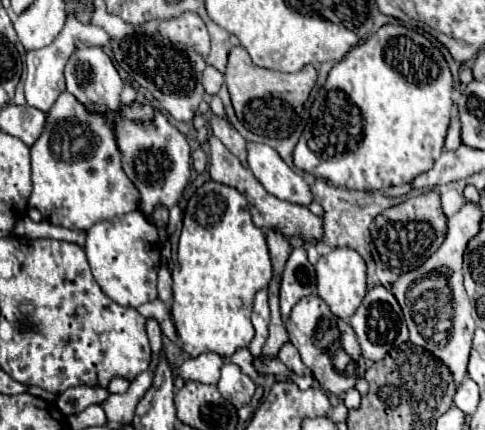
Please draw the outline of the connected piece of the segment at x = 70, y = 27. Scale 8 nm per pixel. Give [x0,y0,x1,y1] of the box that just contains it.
[24,17,108,113]

